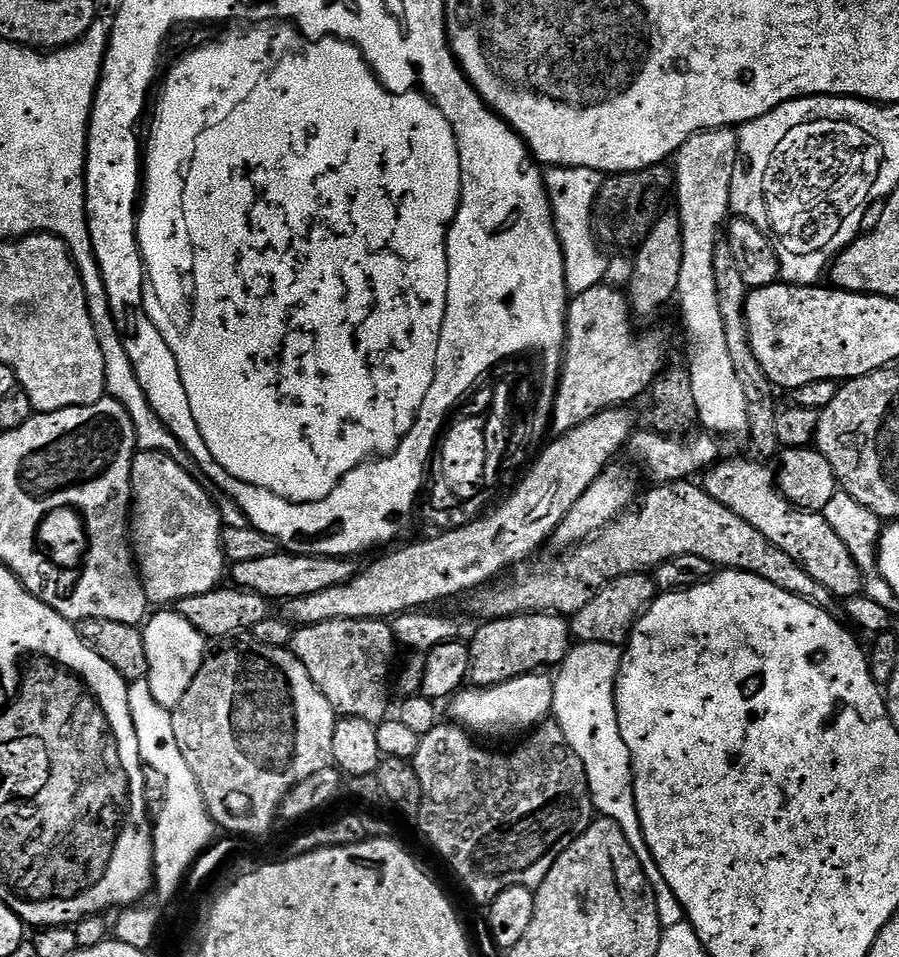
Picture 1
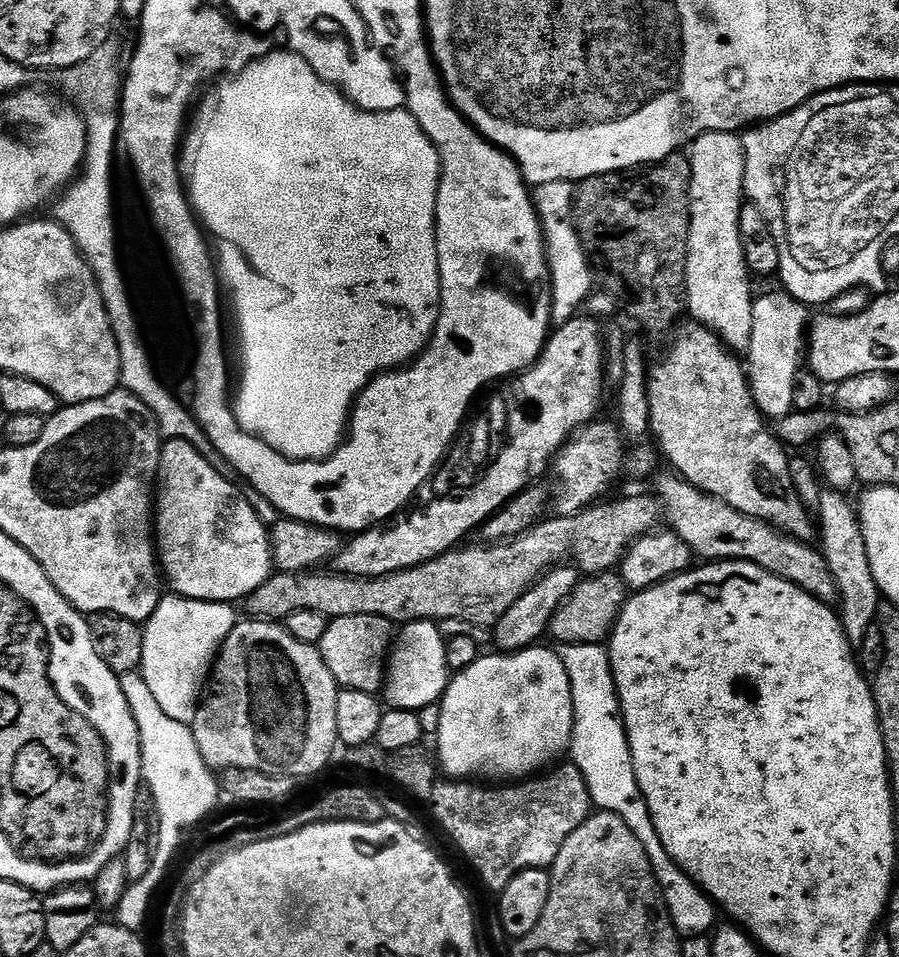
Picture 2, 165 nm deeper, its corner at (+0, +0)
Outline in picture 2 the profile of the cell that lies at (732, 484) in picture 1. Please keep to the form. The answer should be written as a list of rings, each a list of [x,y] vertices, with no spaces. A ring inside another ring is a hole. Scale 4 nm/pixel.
[[[684,322],[675,329],[668,353],[648,373],[651,435],[656,435],[664,456],[684,479],[709,495],[725,500],[732,508],[765,520],[775,528],[799,540],[811,541],[814,520],[796,493],[790,478],[790,452],[770,427],[755,404],[749,388],[748,373],[741,357],[704,324]]]

